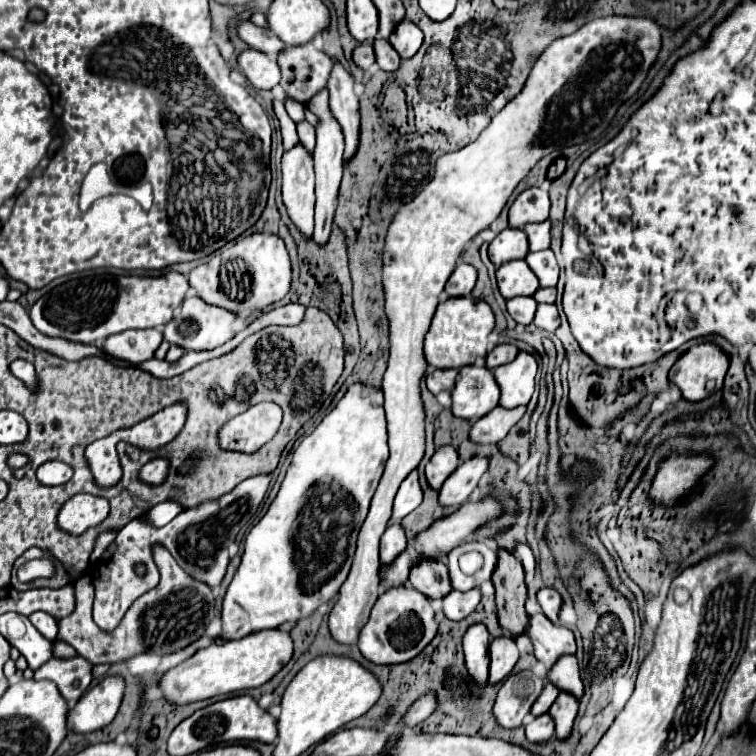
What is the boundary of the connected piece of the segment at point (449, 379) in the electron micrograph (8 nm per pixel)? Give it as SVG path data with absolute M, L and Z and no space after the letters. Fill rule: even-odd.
M435 369L427 375L427 387L433 395L437 395L439 391L451 391L455 385L455 377L457 369Z

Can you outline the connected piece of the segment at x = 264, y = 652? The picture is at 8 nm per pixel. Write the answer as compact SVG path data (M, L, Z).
M263 629L239 641L213 643L205 649L199 649L193 657L163 673L163 677L159 679L159 687L169 701L179 705L211 699L215 695L261 687L271 677L275 677L289 663L291 657L293 657L291 635L281 629Z

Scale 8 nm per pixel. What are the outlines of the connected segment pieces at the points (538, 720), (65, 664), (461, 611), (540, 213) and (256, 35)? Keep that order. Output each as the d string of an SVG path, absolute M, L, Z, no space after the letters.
M545 713L545 715L539 715L539 717L533 717L533 719L525 725L525 733L527 733L527 739L533 741L533 743L547 741L547 739L553 737L553 733L555 733L553 719L551 719L547 713Z
M75 655L69 659L49 659L35 671L35 679L55 681L61 695L67 701L79 699L93 681L93 663L85 661L85 657Z
M471 589L471 591L465 591L465 593L451 591L443 601L443 613L453 621L461 621L471 611L475 611L479 601L481 601L481 591L479 589Z
M545 189L523 191L509 209L509 225L523 229L527 223L541 223L549 219L549 193Z
M245 21L239 25L239 37L253 49L267 53L267 55L277 55L281 53L281 49L287 49L285 43L271 31L271 29L261 29L257 25L253 25L251 21Z

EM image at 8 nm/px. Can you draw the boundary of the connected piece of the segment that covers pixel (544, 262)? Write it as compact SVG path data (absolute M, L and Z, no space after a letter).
M551 249L529 253L525 257L525 261L533 269L533 273L537 275L541 287L555 287L557 285L559 265L557 265L557 259L555 259L555 255L553 255Z

